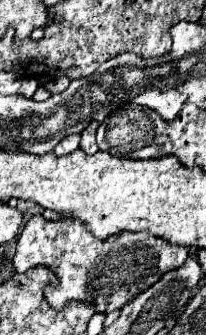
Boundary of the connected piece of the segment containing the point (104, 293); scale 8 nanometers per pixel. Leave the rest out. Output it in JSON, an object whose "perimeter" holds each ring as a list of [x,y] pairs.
{"perimeter":[[[42,216],[32,218],[18,236],[16,242],[16,272],[26,272],[38,266],[50,268],[58,284],[48,284],[44,296],[54,310],[64,310],[68,302],[92,304],[98,314],[120,310],[136,294],[158,282],[168,270],[182,266],[190,250],[184,246],[172,246],[164,238],[156,238],[142,232],[124,232],[106,240],[96,238],[86,230],[80,220],[48,222]]]}

